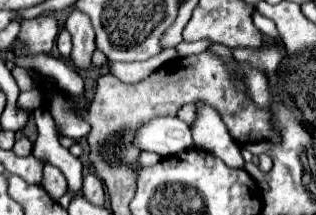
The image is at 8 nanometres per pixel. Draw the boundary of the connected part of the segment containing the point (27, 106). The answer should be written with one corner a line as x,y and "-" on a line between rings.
37,88
21,92
19,98
17,98
17,108
19,110
27,110
29,112
29,110
35,110
39,106
43,106
43,94

